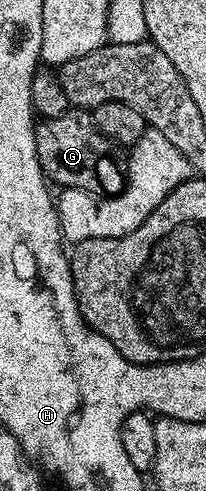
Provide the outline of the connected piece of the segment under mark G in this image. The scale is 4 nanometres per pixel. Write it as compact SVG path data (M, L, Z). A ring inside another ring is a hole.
M70 108L58 118L39 121L34 128L34 139L42 172L51 183L59 182L59 187L68 190L98 192L102 178L110 178L109 193L116 196L122 190L122 162L114 158L116 147L97 130L87 111Z

